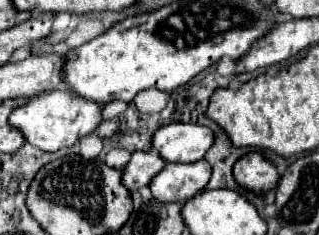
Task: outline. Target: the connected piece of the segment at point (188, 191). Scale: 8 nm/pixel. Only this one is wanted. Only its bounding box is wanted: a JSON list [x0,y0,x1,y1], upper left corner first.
[151,160,211,202]

